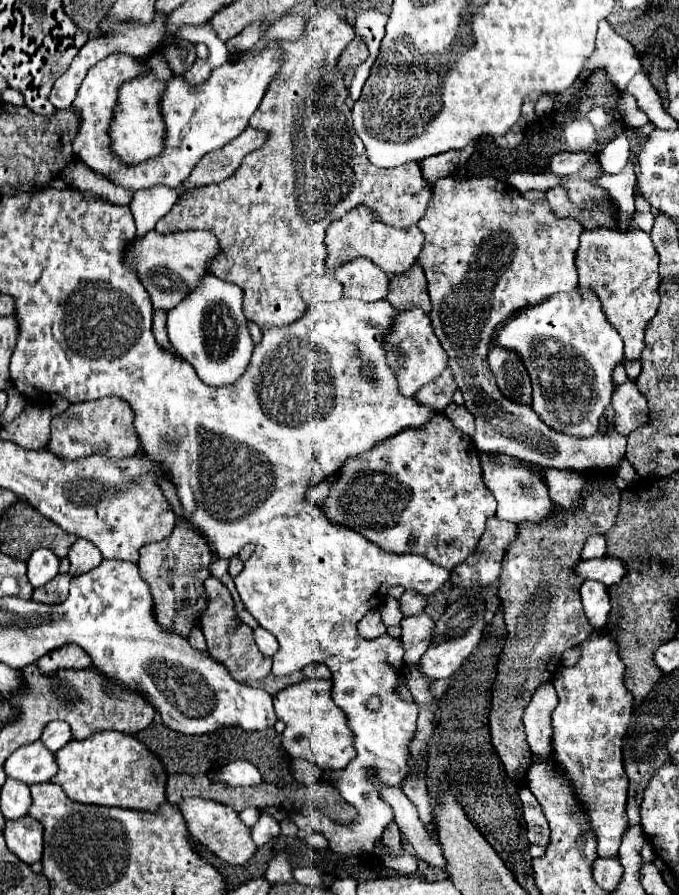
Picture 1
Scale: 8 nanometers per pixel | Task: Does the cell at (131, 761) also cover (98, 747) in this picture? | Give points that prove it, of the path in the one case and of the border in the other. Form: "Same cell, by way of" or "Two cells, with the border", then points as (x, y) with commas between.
Same cell, by way of (120, 754), (110, 754)

